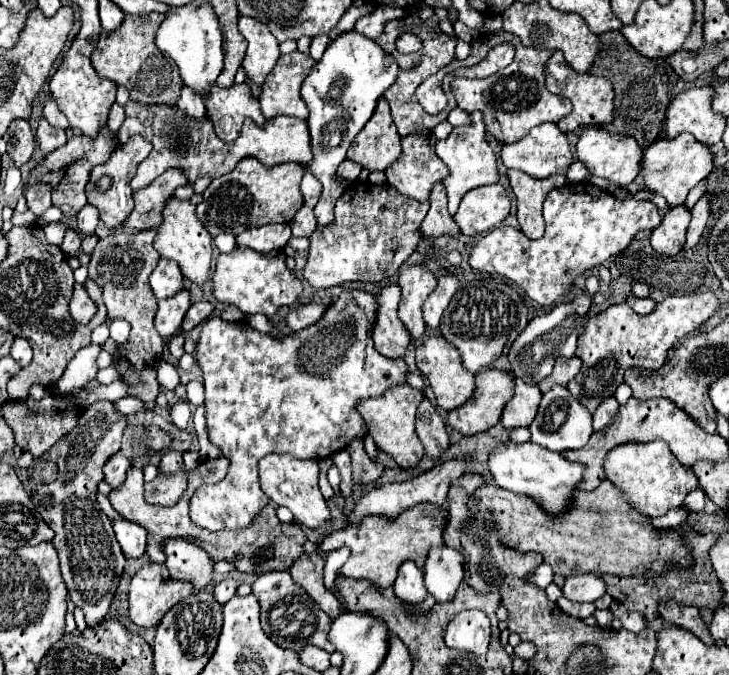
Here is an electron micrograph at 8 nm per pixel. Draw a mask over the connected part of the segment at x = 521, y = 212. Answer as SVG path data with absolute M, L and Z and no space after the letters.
M509 169L509 183L517 197L517 219L521 231L529 239L539 239L545 231L545 221L541 215L541 205L545 195L551 193L555 187L567 183L563 175L553 175L547 179L533 179L527 173L519 173L517 169Z

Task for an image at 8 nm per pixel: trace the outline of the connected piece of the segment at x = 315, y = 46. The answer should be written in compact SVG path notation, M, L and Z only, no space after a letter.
M318 35L317 37L312 38L309 55L316 61L320 61L327 45L330 42L327 35Z

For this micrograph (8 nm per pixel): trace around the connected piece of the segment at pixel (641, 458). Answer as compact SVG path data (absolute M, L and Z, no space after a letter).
M663 441L627 443L611 449L611 453L605 457L605 475L625 493L627 501L639 509L639 513L649 517L661 517L669 509L681 507L687 493L697 489L695 473L675 461L675 455L671 449L667 449L667 445L663 445Z

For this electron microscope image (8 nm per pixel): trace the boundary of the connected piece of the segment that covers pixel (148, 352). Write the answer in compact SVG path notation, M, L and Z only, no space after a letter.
M139 231L139 233L115 233L99 239L91 263L89 277L103 287L103 303L107 307L109 319L125 319L131 325L131 337L125 345L119 345L119 357L115 367L121 373L123 381L131 381L131 395L145 401L145 411L155 407L155 397L159 393L159 383L155 379L155 365L163 351L163 339L153 327L153 317L157 313L157 301L149 287L149 275L159 263L159 253L155 253L153 241L157 231Z

